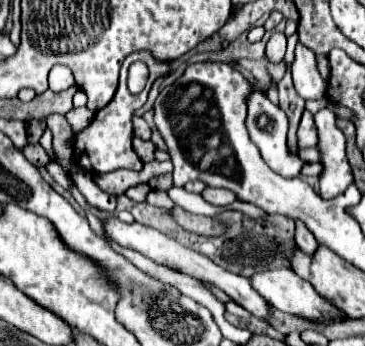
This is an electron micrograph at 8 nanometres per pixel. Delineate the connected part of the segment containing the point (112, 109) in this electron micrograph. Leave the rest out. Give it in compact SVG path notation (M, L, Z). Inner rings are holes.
M140 51L140 53L132 53L124 59L122 63L122 69L120 69L120 85L118 85L118 91L114 95L114 99L104 107L100 109L94 119L90 121L90 125L80 131L76 135L76 145L74 145L74 157L78 161L80 167L84 169L92 169L94 173L106 173L108 169L122 169L122 167L142 167L142 161L140 157L136 155L136 151L132 149L132 115L136 109L140 109L144 103L146 103L146 97L148 97L148 91L150 91L154 81L164 75L168 71L168 63L162 63L162 61L156 61L152 59L150 53L146 51ZM134 61L144 61L148 65L149 77L144 88L144 91L140 95L132 95L126 87L126 75L128 75L128 67L134 63Z

